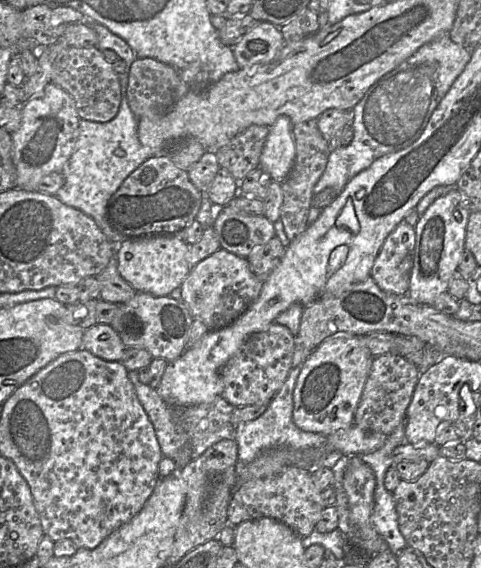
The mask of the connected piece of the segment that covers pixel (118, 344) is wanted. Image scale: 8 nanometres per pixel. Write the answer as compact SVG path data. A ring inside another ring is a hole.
M97 323L84 331L82 349L107 361L121 361L127 347L110 324Z

